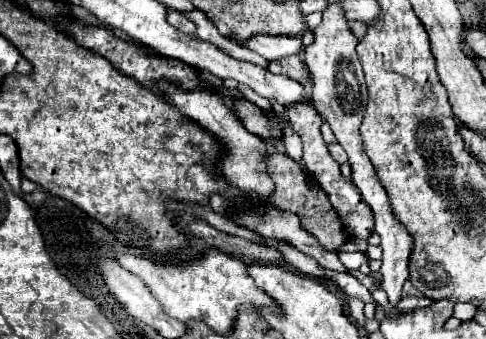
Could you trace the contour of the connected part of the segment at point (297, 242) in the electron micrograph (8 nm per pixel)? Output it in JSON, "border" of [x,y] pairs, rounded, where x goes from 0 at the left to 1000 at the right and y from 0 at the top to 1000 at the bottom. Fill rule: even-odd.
{"border":[[[519,608],[519,625],[502,625],[481,643],[481,655],[498,673],[523,678],[543,702],[568,702],[597,714],[609,737],[642,755],[663,791],[712,802],[691,743],[675,743],[658,726],[658,714],[617,667],[617,643],[588,619],[572,614],[531,614]]]}

